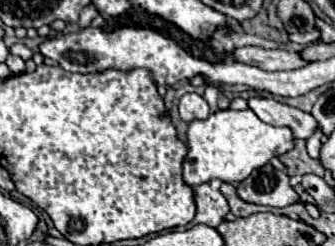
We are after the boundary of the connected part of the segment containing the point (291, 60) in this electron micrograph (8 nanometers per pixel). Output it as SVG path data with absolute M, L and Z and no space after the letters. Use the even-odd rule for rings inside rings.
M240 48L234 52L234 60L258 66L262 70L296 70L308 64L308 60L302 60L300 52L288 52L288 50L262 50L262 48Z

